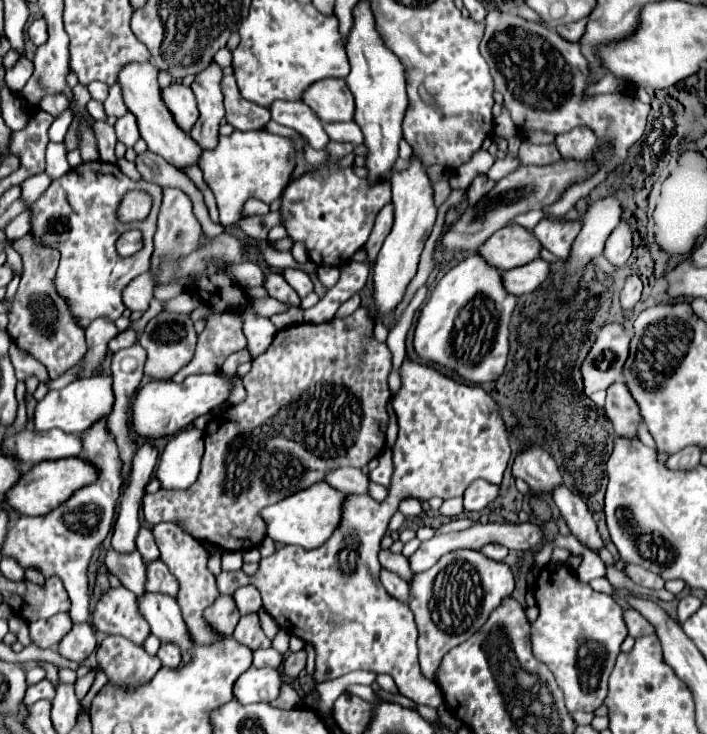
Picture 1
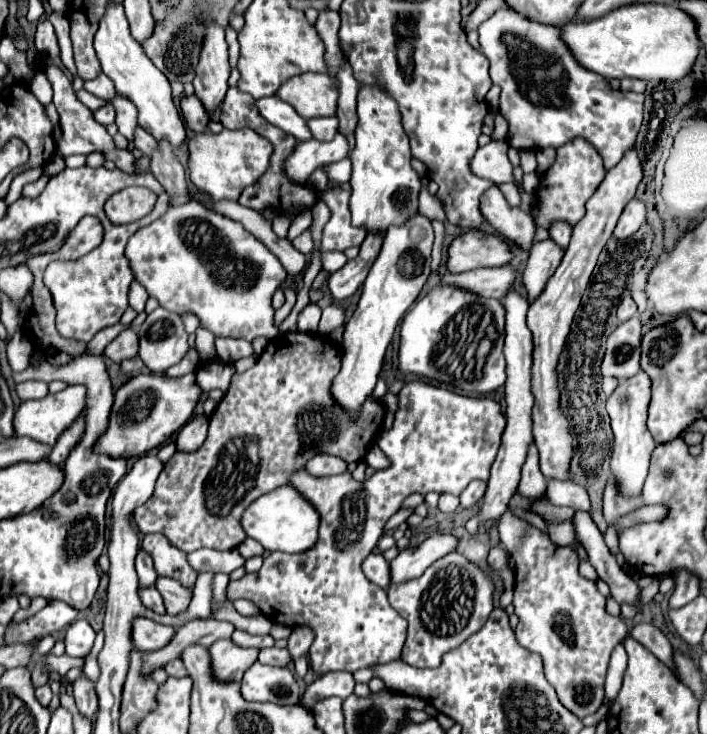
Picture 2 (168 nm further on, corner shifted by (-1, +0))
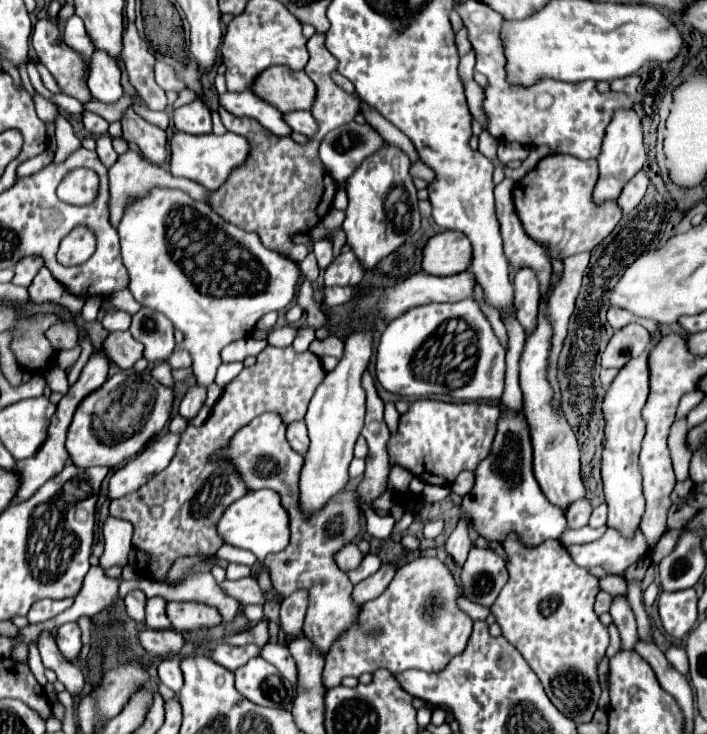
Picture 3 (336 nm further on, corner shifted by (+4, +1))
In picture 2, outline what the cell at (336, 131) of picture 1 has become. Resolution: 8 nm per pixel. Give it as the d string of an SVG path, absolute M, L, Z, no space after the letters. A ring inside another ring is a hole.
M317 117L317 119L309 119L307 121L309 131L313 135L313 139L317 141L329 141L333 139L333 135L337 133L337 117Z

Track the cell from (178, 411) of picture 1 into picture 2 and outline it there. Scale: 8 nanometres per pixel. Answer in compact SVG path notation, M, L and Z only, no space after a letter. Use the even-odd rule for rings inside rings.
M139 373L125 381L117 391L115 391L115 401L111 407L109 415L109 425L103 435L97 437L93 449L99 455L109 455L109 457L137 457L147 453L153 447L159 447L161 443L169 441L173 433L177 433L185 421L193 417L193 409L201 397L201 389L197 387L193 375L177 377L171 379L167 375L153 375L153 373ZM153 393L155 401L147 417L143 417L141 411L145 411L145 395Z

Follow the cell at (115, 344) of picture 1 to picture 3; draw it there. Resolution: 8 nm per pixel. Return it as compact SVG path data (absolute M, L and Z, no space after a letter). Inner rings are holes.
M112 332L102 344L106 356L122 370L130 370L136 360L142 358L144 346L140 346L130 332Z

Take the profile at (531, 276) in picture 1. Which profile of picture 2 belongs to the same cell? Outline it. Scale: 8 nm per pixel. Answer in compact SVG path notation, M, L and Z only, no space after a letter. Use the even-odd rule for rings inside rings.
M503 265L497 269L473 269L457 275L445 273L439 285L451 285L485 299L489 297L501 299L507 293L507 289L513 285L513 279L515 279L515 271L509 265Z

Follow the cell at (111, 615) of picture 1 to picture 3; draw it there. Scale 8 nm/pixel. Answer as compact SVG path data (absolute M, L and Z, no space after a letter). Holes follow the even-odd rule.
M144 628L138 632L140 646L152 654L152 656L164 656L164 654L180 654L184 646L184 638L176 630L152 630Z

